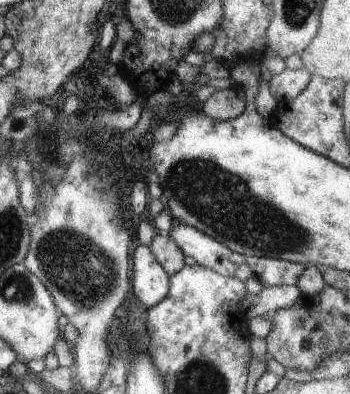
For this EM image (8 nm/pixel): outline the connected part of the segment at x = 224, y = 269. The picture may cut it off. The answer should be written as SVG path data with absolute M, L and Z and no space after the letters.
M173 222L167 233L176 245L179 245L182 253L192 257L198 265L213 269L221 276L236 278L243 282L252 276L245 255L232 251L227 245L203 231Z

